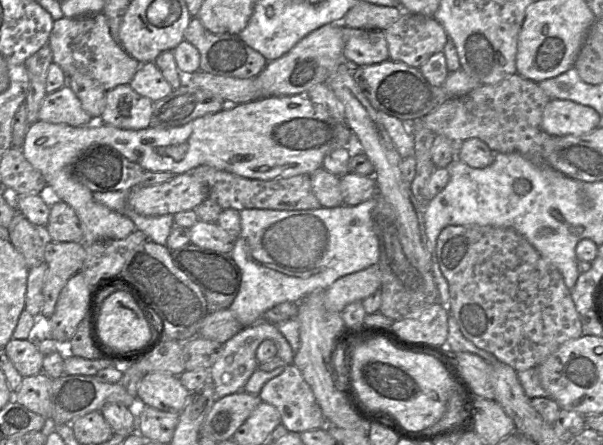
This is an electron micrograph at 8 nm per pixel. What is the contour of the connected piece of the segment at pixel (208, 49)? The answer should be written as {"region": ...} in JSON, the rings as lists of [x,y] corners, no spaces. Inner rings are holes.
{"region":[[[193,17],[185,30],[184,40],[191,43],[200,53],[199,70],[213,75],[249,79],[256,77],[268,61],[258,51],[247,45],[236,34],[215,34],[207,30],[202,22]]]}

